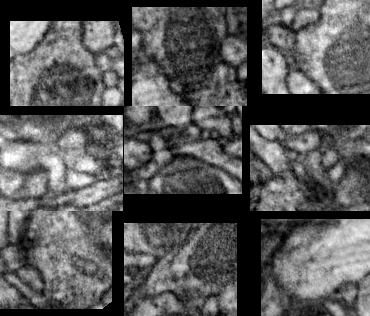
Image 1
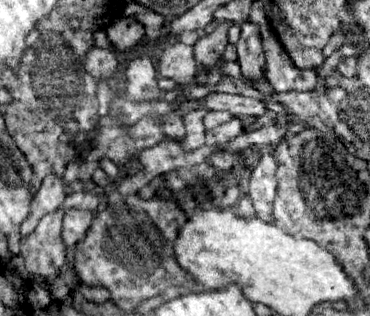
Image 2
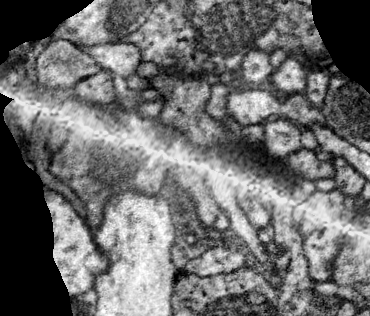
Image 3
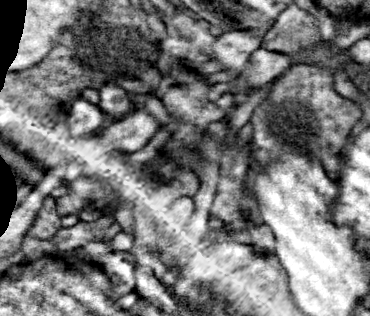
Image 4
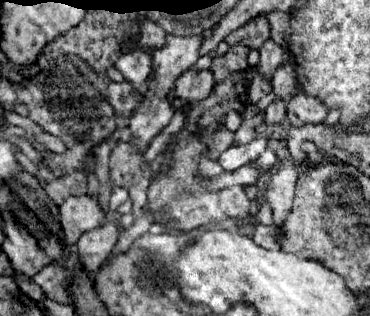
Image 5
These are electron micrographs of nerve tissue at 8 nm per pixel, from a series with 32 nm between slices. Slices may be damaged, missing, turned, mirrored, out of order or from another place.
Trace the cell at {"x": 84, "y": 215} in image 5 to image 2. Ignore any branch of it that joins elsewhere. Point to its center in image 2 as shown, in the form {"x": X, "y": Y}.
{"x": 53, "y": 193}

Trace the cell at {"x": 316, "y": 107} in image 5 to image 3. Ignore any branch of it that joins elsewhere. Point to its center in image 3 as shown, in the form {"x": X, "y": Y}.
{"x": 319, "y": 250}

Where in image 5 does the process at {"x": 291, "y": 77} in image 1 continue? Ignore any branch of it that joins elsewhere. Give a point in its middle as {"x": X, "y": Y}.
{"x": 96, "y": 247}

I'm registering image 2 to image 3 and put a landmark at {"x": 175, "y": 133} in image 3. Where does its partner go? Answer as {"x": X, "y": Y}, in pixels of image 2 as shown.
{"x": 140, "y": 159}

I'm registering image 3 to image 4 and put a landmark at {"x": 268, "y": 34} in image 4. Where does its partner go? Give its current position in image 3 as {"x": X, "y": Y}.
{"x": 89, "y": 58}

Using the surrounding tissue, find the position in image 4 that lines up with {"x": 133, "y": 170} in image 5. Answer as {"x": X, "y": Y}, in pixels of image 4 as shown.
{"x": 189, "y": 109}

